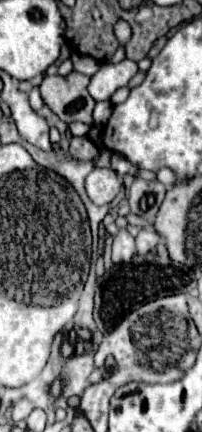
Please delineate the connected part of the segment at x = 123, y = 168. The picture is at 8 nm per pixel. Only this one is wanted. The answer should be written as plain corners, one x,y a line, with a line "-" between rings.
110,154
110,168
112,168
118,176
122,176
123,174
136,175
138,172
138,168
132,166
128,160
124,160
124,157
120,156
120,154

